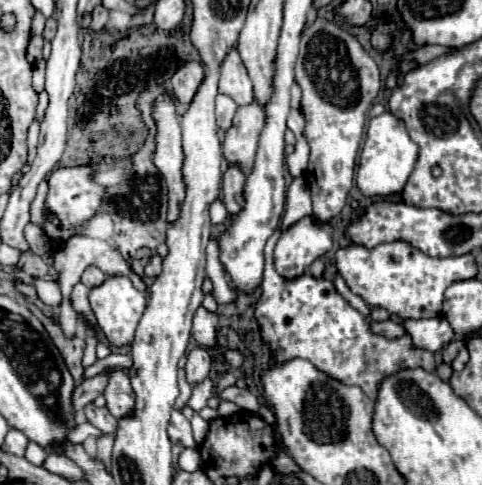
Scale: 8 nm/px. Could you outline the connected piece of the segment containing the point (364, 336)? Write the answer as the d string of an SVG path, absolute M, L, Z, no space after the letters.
M295 177L285 193L285 215L281 221L281 231L275 231L265 247L265 273L261 283L261 297L255 305L255 319L261 329L263 343L271 349L277 365L283 365L291 359L307 359L319 371L337 379L345 385L357 385L367 397L377 399L381 381L389 375L395 375L401 369L425 369L435 371L433 353L417 349L411 343L409 335L397 339L385 339L369 333L371 321L367 321L357 309L353 309L337 291L335 285L327 279L317 277L295 277L285 279L275 271L273 249L281 233L297 223L301 217L313 215L311 209L311 191L303 177Z

